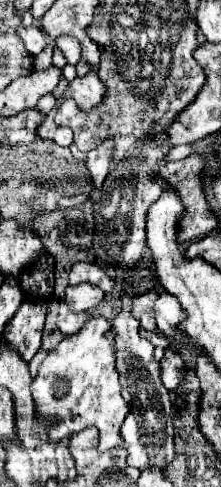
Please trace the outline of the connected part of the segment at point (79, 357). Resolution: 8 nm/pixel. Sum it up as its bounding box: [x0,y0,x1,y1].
[31,318,129,450]

